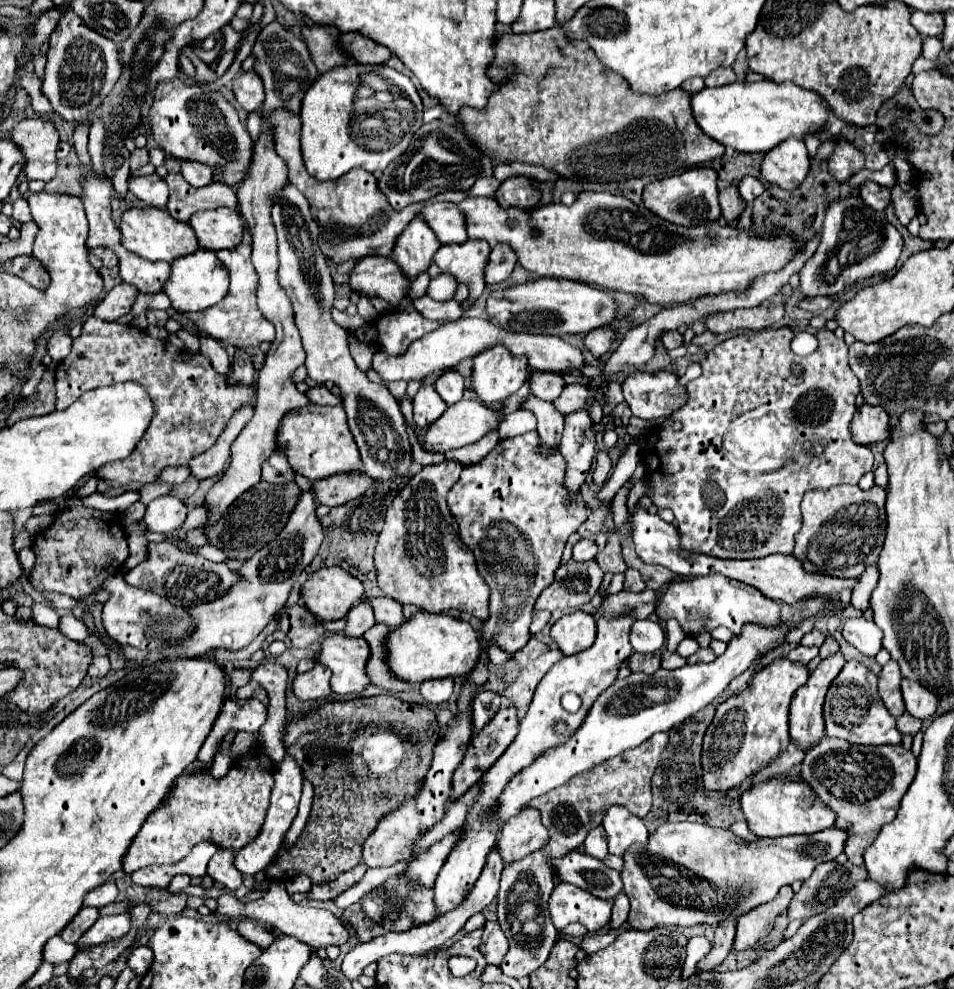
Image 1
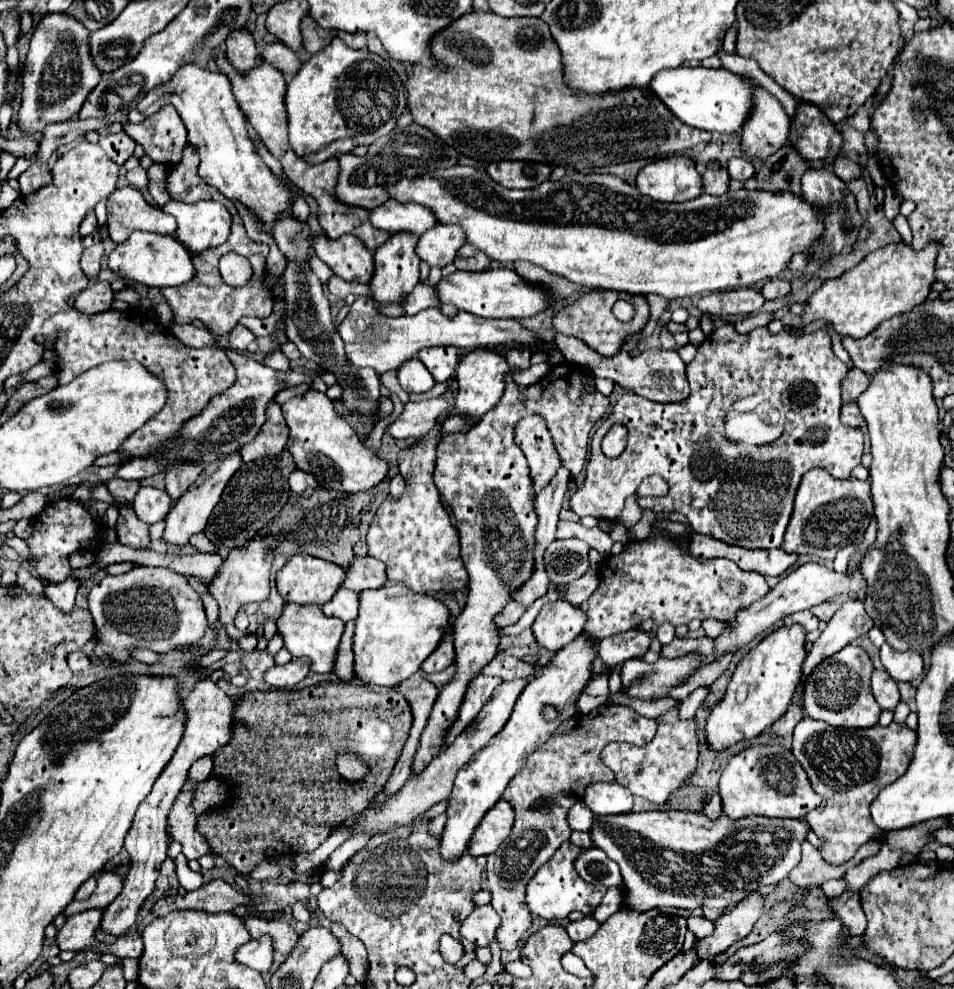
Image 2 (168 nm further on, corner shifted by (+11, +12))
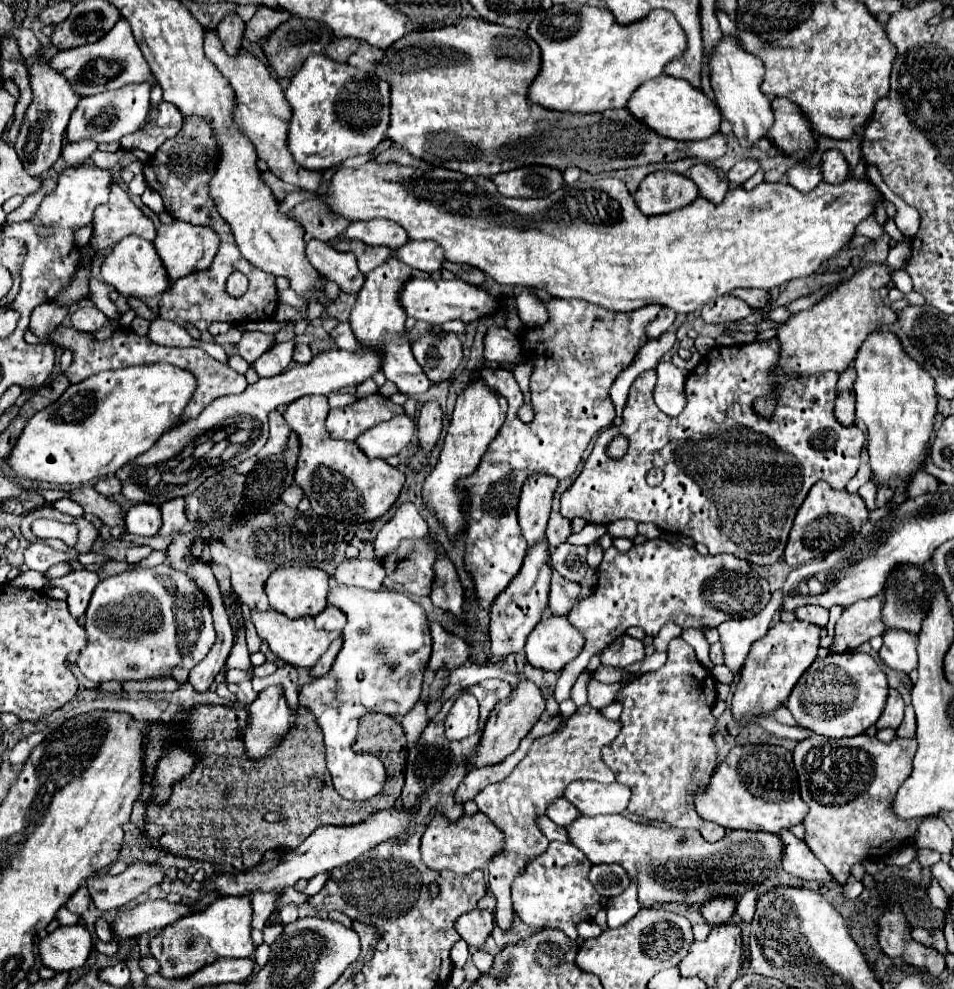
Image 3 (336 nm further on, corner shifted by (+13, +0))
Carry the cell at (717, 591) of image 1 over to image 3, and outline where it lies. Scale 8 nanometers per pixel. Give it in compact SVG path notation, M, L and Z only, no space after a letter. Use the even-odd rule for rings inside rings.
M661 537L645 541L641 545L633 545L627 553L619 553L615 547L609 547L603 555L601 565L597 567L597 577L599 577L599 583L593 595L587 599L581 599L579 605L575 605L575 609L571 609L571 615L569 615L569 621L585 637L585 647L579 653L579 657L573 659L569 665L565 665L565 669L561 671L561 677L555 687L557 703L569 699L569 691L573 683L577 681L577 677L581 675L581 671L587 667L589 659L595 653L601 653L611 641L615 641L615 637L623 635L627 627L637 625L651 637L655 637L659 629L669 621L677 623L681 629L717 627L729 619L745 619L745 617L757 615L759 611L767 607L771 599L769 583L765 577L759 575L757 565L751 565L735 555L699 555L695 547L689 547L681 541L667 541Z

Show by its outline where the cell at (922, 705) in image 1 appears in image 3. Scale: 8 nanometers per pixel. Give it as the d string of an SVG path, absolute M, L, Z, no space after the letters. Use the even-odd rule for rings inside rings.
M887 629L883 633L883 647L879 657L885 665L897 669L903 675L909 675L917 667L917 635L903 629Z

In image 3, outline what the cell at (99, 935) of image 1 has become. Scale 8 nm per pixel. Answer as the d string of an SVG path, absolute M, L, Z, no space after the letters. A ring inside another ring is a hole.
M59 925L53 933L39 941L39 957L45 967L59 971L73 971L85 965L93 947L93 939L83 925Z

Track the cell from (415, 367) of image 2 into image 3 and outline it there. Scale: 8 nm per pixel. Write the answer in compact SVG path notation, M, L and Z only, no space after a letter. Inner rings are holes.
M391 255L383 265L379 265L379 269L373 269L365 277L365 285L359 291L359 301L351 309L349 323L361 345L367 345L367 349L379 349L379 353L383 353L383 375L393 381L401 393L415 397L423 395L431 387L431 381L411 353L411 343L405 331L407 315L399 307L399 291L407 279L411 279L411 267L403 265L395 255Z

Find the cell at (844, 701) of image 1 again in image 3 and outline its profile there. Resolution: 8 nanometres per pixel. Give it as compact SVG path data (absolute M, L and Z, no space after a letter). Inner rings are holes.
M861 651L829 653L823 659L815 659L815 663L811 663L811 667L803 673L803 677L799 677L799 681L797 681L795 689L791 691L791 697L785 701L785 705L791 711L797 725L801 725L817 735L841 739L841 737L861 735L867 727L875 725L885 707L887 693L889 693L887 675L879 669L879 665L875 663L875 659L871 655L861 653Z

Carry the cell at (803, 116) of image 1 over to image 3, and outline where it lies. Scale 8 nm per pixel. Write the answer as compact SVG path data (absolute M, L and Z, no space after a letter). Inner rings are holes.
M659 75L657 79L645 81L639 87L631 101L627 101L627 111L635 115L637 121L643 121L651 131L661 137L679 139L679 141L699 141L707 139L719 131L721 115L713 101L709 101L703 91L695 89L691 83L683 79L673 79L669 75Z

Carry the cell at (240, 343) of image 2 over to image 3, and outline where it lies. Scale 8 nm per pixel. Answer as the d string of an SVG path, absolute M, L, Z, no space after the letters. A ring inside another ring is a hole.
M245 331L243 337L241 337L241 341L237 343L237 349L239 349L239 355L245 361L253 363L253 361L257 361L269 349L271 341L273 341L273 337L267 335L267 333L261 333L261 331Z

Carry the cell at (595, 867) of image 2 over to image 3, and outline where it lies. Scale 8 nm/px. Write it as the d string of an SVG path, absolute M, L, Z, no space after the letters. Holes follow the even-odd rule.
M605 863L593 865L589 877L595 889L599 889L599 893L605 897L621 895L631 883L627 871L623 871L621 865L605 865Z

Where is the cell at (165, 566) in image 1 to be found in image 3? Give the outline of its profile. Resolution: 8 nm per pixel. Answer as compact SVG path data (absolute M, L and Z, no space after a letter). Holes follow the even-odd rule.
M77 487L77 489L71 489L69 491L69 497L73 501L77 501L85 509L85 513L91 513L91 515L99 517L107 525L117 525L117 527L125 529L123 515L121 515L119 505L115 501L103 497L101 493L97 493L93 487Z

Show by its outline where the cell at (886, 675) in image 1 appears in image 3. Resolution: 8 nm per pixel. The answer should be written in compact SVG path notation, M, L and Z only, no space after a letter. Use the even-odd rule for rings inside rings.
M891 689L889 691L889 699L887 699L887 705L883 709L883 715L879 717L879 721L875 723L877 729L885 729L885 727L891 727L891 729L897 729L903 721L905 711L905 703L901 693L897 689Z

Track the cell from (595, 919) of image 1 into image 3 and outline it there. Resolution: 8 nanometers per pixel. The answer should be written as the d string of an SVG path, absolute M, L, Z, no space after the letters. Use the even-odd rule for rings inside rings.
M551 841L547 851L525 865L511 885L513 911L517 917L535 929L561 929L571 939L577 939L577 923L593 921L599 909L605 907L605 897L595 891L589 881L591 861L571 843Z

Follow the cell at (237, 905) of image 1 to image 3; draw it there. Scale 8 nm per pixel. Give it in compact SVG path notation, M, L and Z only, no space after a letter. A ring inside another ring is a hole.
M145 901L137 907L131 909L119 909L115 923L113 923L113 933L117 933L119 939L135 939L143 933L149 931L159 931L177 919L185 917L189 911L187 905L179 903L173 905L169 901Z

